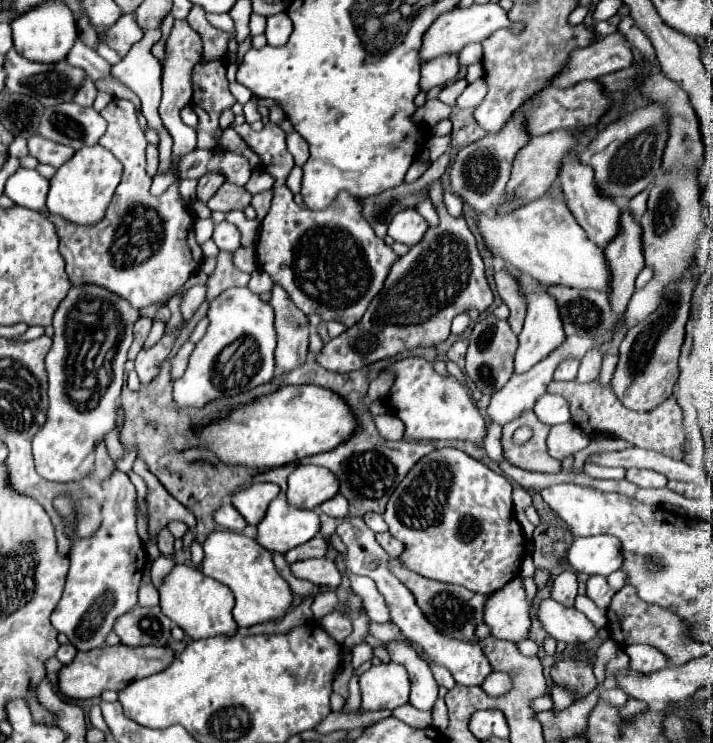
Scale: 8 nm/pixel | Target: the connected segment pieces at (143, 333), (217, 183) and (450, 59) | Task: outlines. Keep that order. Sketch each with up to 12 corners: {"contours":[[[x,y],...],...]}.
{"contours":[[[139,317],[129,359],[137,357],[151,331],[151,319]],[[217,173],[201,177],[197,201],[207,203],[223,179]],[[443,55],[421,67],[419,89],[447,83],[459,71],[457,55]]]}

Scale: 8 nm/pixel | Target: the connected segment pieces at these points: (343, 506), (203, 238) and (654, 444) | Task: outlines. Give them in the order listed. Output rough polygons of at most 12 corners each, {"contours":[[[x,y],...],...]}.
{"contours":[[[335,495],[319,505],[321,513],[347,517],[349,503],[343,495]],[[211,218],[198,219],[193,229],[199,245],[212,237]],[[599,381],[549,385],[573,423],[683,459],[683,413],[669,397],[649,413]]]}

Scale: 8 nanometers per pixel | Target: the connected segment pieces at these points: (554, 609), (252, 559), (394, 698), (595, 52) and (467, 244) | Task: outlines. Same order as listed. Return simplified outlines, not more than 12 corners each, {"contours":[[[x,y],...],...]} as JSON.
{"contours":[[[541,601],[537,617],[553,639],[579,647],[599,635],[577,609]],[[215,531],[201,571],[245,629],[285,617],[289,583],[255,539]],[[397,663],[359,677],[365,711],[409,701],[409,679]],[[621,31],[573,51],[549,85],[630,67],[631,43]],[[465,219],[393,263],[363,319],[323,347],[349,373],[437,347],[491,307]]]}

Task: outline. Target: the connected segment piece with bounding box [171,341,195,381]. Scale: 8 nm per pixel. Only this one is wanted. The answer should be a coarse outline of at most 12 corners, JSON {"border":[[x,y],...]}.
{"border":[[191,341],[171,359],[173,381],[185,373],[193,345]]}

